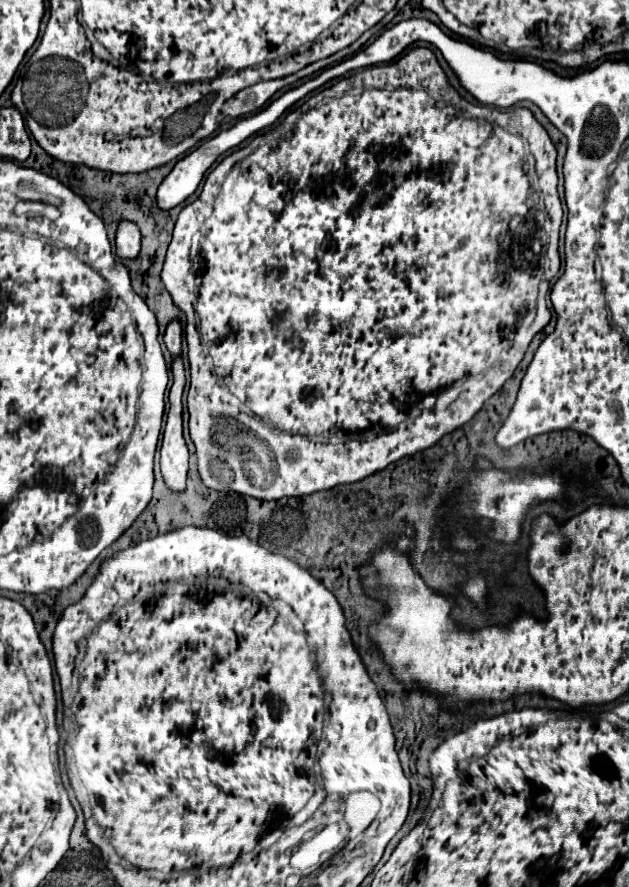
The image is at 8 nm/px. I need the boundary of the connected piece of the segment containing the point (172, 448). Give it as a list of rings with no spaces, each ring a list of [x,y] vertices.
[[[176,356],[172,360],[172,378],[174,384],[170,388],[170,410],[162,438],[160,450],[160,468],[168,488],[182,492],[186,488],[186,472],[188,472],[188,448],[182,436],[182,392],[184,392],[184,366],[182,358]]]

